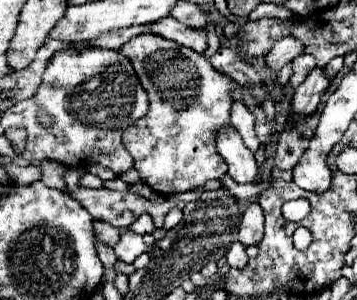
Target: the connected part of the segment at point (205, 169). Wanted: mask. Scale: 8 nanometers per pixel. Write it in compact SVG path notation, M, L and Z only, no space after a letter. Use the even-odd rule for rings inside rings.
M157 35L133 37L121 51L133 63L149 95L147 115L123 131L123 145L135 159L141 181L155 193L171 195L201 189L209 179L221 179L227 163L217 153L217 131L231 125L233 79L215 71L205 55Z

